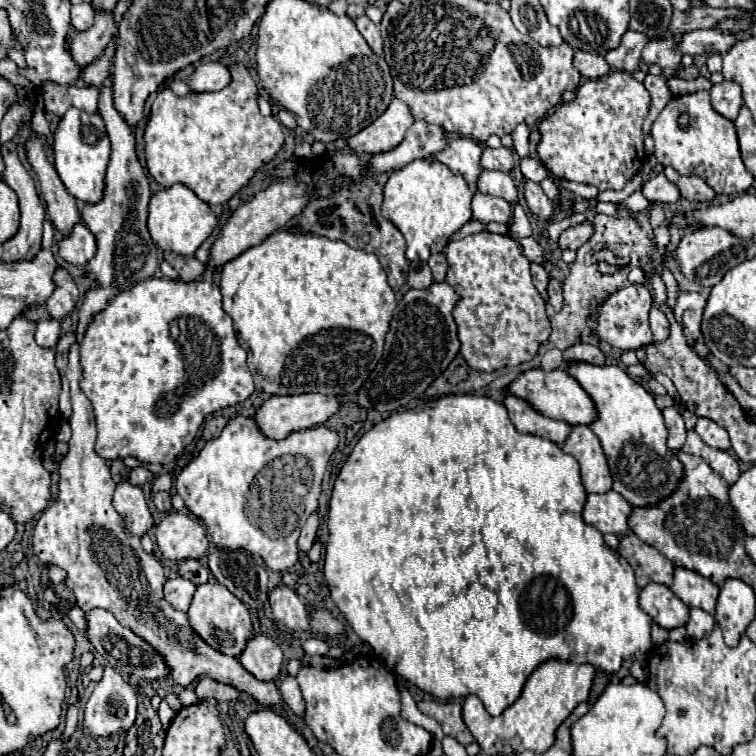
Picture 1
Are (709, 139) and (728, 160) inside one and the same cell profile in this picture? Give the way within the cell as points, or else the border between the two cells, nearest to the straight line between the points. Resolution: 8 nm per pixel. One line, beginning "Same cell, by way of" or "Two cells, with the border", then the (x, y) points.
Same cell, by way of (715, 157)

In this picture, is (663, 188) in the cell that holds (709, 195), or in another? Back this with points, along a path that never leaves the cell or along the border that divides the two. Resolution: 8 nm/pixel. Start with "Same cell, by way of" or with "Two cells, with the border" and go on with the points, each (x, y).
Two cells, with the border (663, 172), (669, 181), (677, 185), (682, 199)

